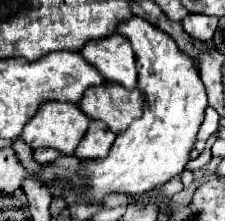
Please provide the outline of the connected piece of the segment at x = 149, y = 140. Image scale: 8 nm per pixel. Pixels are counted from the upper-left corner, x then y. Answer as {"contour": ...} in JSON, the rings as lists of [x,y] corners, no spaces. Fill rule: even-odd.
{"contour":[[[139,16],[123,22],[117,32],[129,38],[135,50],[139,88],[145,98],[145,108],[143,116],[115,138],[105,160],[83,160],[81,172],[91,186],[89,196],[95,200],[113,192],[143,194],[181,174],[189,162],[189,152],[195,146],[203,112],[207,108],[205,86],[193,66],[193,60],[179,50],[169,34]]]}

